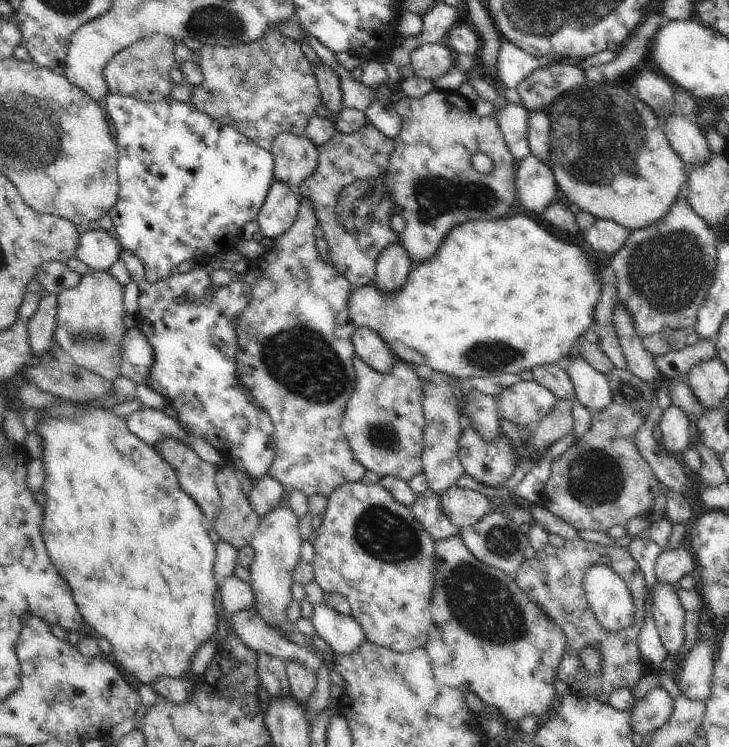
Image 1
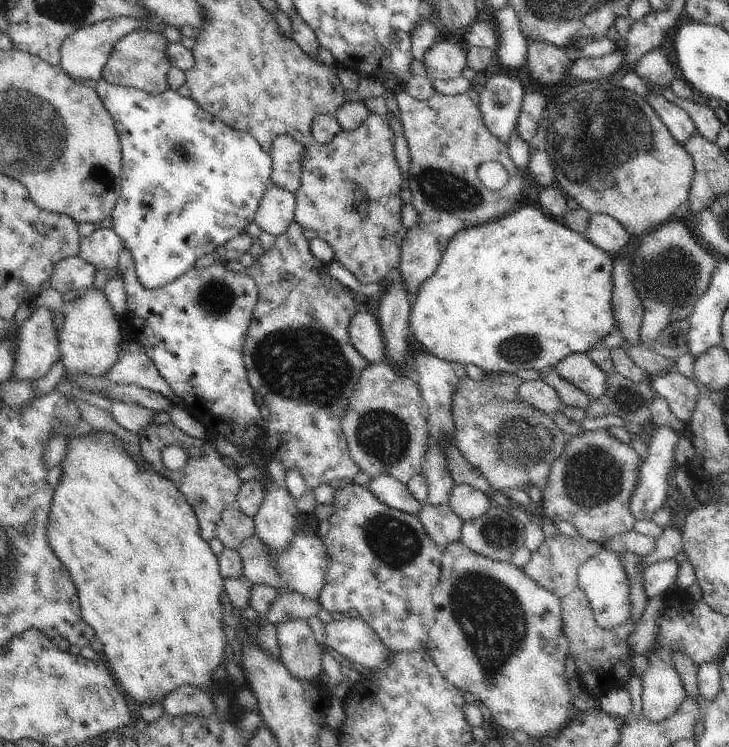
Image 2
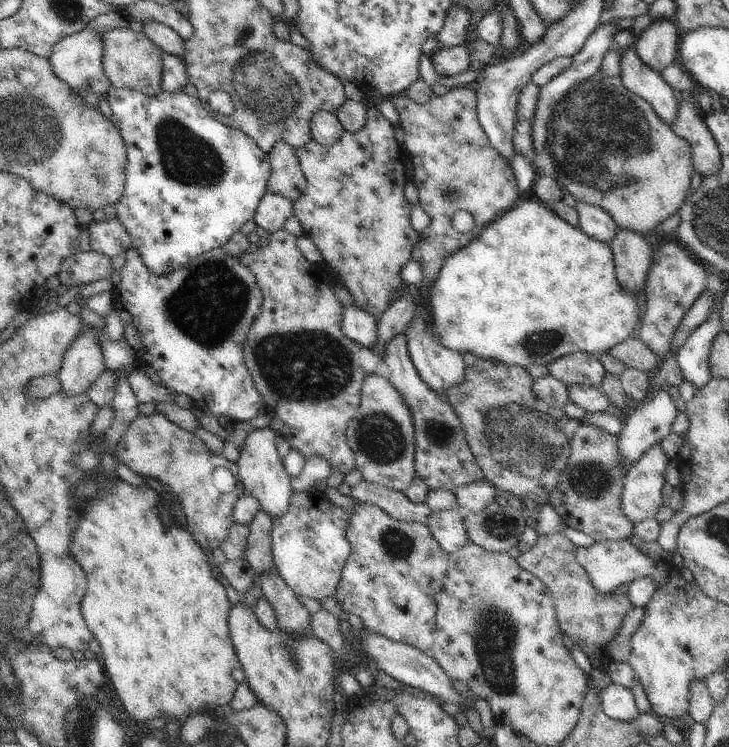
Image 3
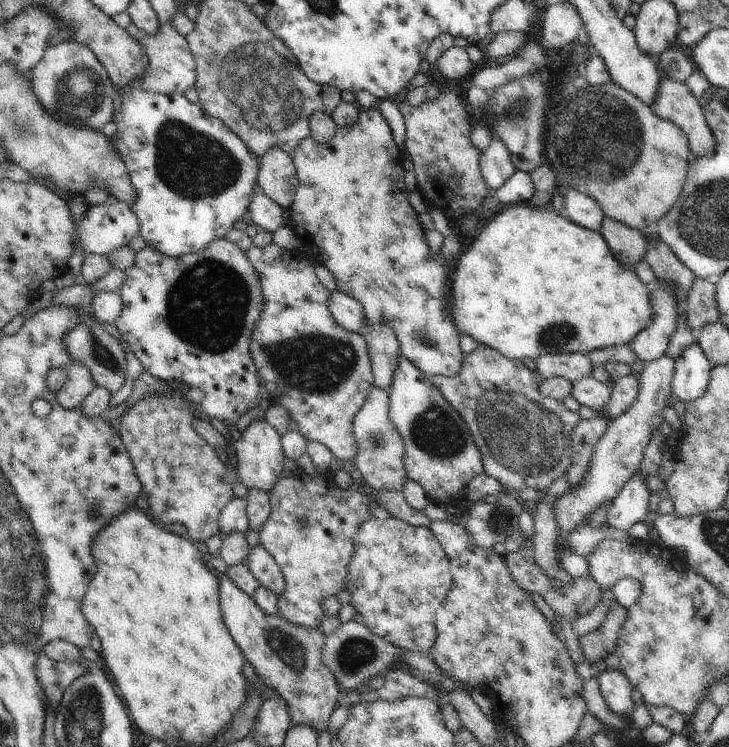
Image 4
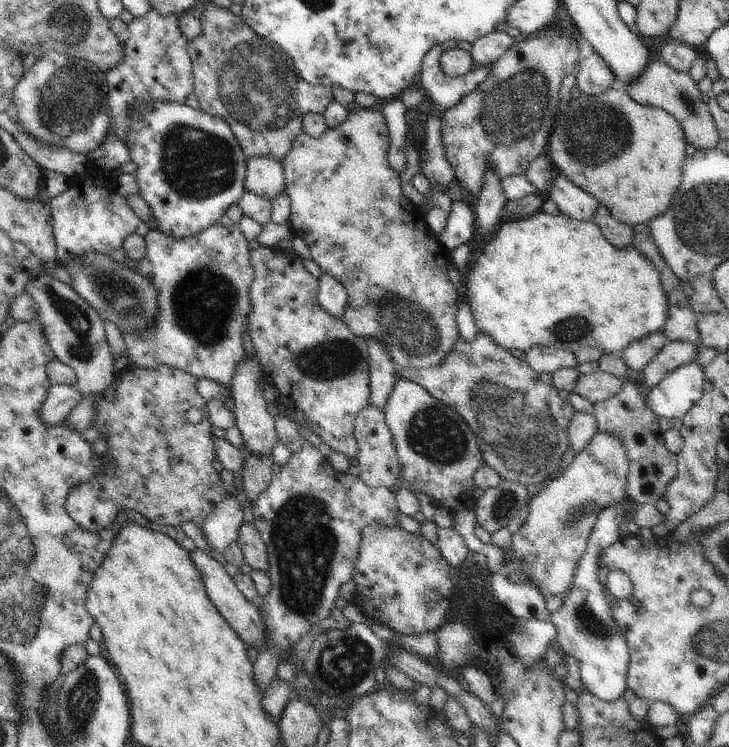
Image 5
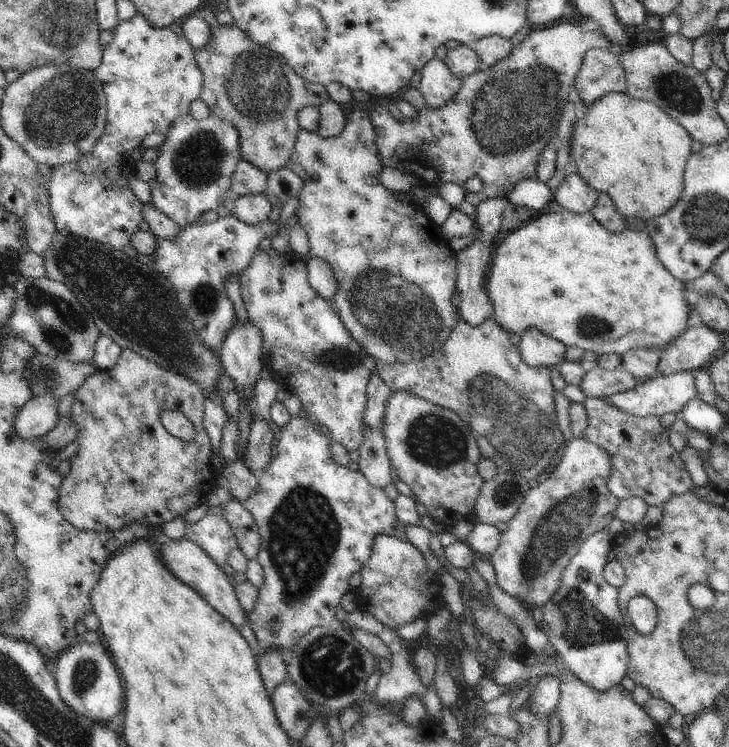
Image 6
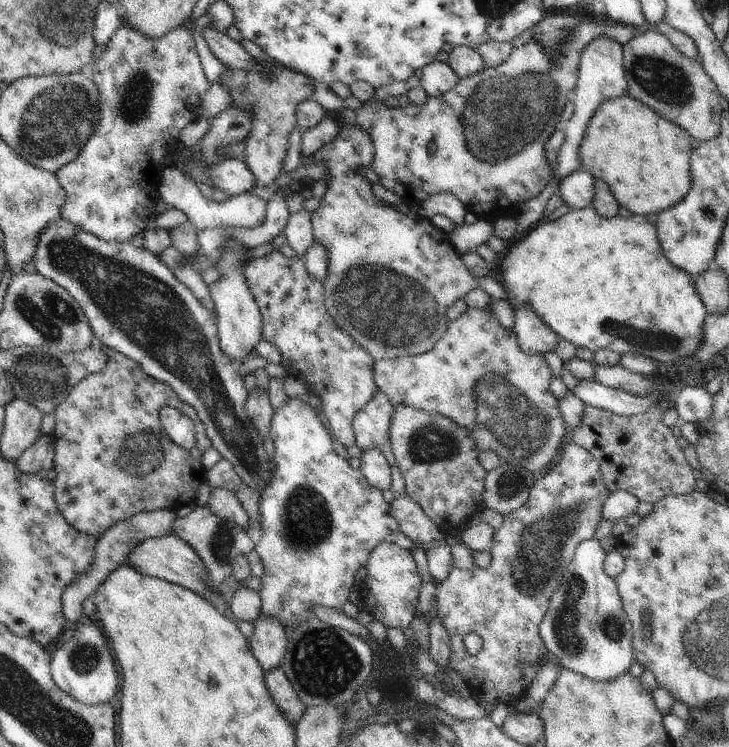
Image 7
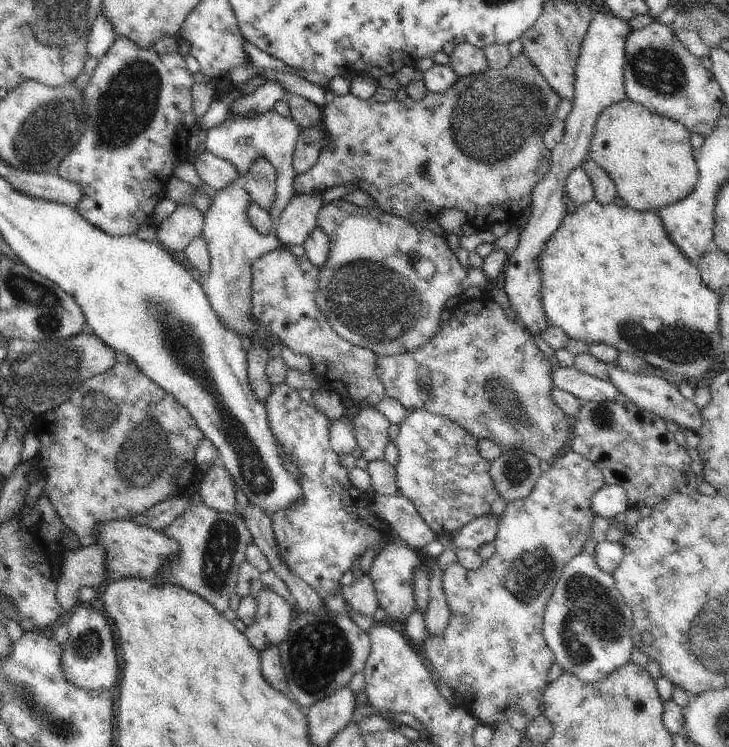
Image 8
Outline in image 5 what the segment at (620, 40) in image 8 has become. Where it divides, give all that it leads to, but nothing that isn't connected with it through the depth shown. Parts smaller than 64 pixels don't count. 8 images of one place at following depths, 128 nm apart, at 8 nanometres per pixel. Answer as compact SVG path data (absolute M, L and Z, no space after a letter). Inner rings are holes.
M596 52L579 62L576 74L579 89L589 95L603 93L607 88L617 85L615 74ZM538 345L524 353L525 361L534 372L552 376L560 369L576 369L580 366L573 352Z

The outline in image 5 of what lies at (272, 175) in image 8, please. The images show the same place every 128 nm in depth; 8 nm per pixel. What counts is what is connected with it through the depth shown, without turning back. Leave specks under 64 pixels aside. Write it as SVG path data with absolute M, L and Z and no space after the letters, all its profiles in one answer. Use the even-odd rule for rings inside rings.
M210 2L205 6L199 21L202 25L201 31L199 32L199 35L196 35L193 39L189 39L188 43L188 52L192 59L191 67L195 84L193 93L199 102L199 108L210 114L210 116L223 118L228 123L228 126L235 134L235 137L237 138L239 145L242 147L247 159L272 155L282 161L291 149L294 140L296 140L298 135L303 132L303 116L306 116L306 113L322 113L324 109L335 100L333 97L333 89L322 85L314 86L300 78L298 72L295 71L295 60L292 60L291 56L288 55L282 47L279 47L267 38L258 36L258 34L254 32L253 28L247 26L245 20L239 14L232 13L230 9L220 7L215 3Z

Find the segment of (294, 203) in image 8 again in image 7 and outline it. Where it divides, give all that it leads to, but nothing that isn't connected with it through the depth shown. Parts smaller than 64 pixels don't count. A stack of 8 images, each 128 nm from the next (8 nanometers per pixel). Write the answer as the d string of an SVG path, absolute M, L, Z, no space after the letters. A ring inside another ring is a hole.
M302 209L290 215L282 235L286 238L286 243L290 245L290 248L299 258L302 258L315 243L311 212Z

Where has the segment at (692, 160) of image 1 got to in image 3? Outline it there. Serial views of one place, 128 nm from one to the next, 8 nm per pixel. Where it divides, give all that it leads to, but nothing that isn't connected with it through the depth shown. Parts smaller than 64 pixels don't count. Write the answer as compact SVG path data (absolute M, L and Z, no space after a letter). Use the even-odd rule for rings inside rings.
M624 46L624 56L621 57L622 72L620 76L623 80L623 85L630 89L633 93L641 96L650 106L657 112L657 115L667 124L672 126L677 119L679 113L679 100L675 97L673 88L663 79L660 73L649 69L635 53L634 46Z

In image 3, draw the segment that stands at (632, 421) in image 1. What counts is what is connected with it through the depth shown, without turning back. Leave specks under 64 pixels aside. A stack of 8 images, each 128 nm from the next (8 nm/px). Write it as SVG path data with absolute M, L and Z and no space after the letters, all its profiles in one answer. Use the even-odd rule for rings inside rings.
M580 425L573 436L571 455L565 469L560 473L556 488L547 496L547 501L553 505L567 526L588 534L596 541L626 541L633 534L635 525L622 510L622 495L627 472L623 469L623 456L619 450L619 438L615 434L596 427L595 425Z

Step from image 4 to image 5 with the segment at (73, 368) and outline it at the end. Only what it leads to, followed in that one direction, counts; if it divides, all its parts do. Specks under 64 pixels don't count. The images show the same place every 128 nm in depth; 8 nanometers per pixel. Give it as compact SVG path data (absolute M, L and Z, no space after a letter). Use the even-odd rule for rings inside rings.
M53 385L43 402L41 417L47 425L64 422L75 406L80 404L83 394L78 385Z

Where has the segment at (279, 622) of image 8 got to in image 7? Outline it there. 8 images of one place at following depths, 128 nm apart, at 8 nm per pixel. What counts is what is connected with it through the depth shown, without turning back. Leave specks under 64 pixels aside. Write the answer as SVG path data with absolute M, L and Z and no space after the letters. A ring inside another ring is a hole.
M270 617L258 618L254 626L254 635L249 639L251 649L266 674L281 666L289 635L286 627Z

